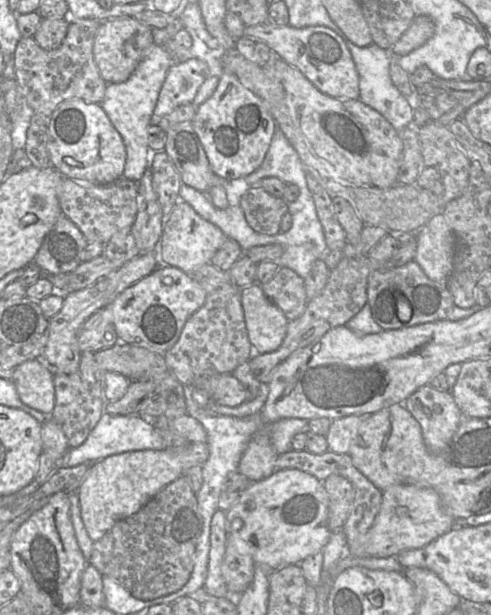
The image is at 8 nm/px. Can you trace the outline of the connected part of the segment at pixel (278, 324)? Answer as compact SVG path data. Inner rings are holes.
M259 283L241 288L241 303L254 353L275 351L283 342L289 320L265 295Z

